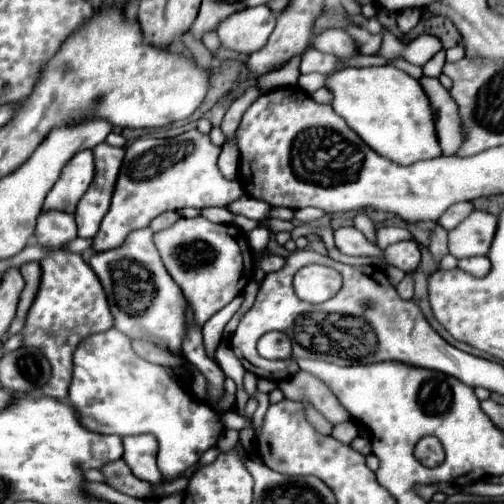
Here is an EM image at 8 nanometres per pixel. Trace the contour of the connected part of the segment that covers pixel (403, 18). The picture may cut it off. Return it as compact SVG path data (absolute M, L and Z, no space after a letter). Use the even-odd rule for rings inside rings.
M416 8L412 10L399 13L397 16L397 25L403 34L407 34L421 19L421 11Z

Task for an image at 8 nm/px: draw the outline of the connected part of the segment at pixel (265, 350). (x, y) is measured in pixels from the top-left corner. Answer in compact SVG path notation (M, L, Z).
M272 331L259 339L257 351L266 359L287 359L292 356L292 344L283 332Z

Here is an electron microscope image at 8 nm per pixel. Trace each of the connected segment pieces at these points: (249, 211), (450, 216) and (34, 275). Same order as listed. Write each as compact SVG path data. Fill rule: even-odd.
M242 195L240 199L232 201L228 205L228 209L232 213L238 213L238 215L244 215L248 219L266 219L268 217L268 211L270 211L270 205L264 205L264 201L256 201L254 197L248 197L248 195Z
M464 201L464 203L456 203L452 207L446 209L446 213L438 219L438 223L444 227L444 229L454 229L460 221L464 221L470 213L472 213L474 205L470 201Z
M30 261L30 263L24 263L20 265L20 273L26 281L26 287L22 291L22 297L20 297L20 305L18 305L18 313L16 313L16 319L12 321L10 329L8 329L8 335L16 335L22 331L24 327L24 321L26 321L26 315L28 315L28 309L32 307L34 303L34 297L38 293L38 287L40 287L40 263L36 261Z

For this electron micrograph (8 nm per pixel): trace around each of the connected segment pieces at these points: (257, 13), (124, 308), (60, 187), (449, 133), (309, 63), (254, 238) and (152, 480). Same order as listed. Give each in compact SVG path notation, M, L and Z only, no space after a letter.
M266 5L248 7L220 21L216 33L224 47L234 49L242 55L250 55L266 45L274 21L276 17Z
M152 229L132 231L120 249L100 253L90 259L90 267L104 285L108 305L114 317L114 327L128 335L130 339L142 337L156 345L180 351L184 337L184 307L186 299L180 287L172 281L164 269L158 249L152 241Z
M88 149L76 153L64 165L60 181L56 181L50 193L46 195L44 209L64 209L66 213L74 213L82 193L92 183L92 177L94 177L92 153Z
M422 75L420 85L434 113L436 137L442 147L442 153L454 155L456 147L460 147L460 141L462 141L462 129L460 129L460 117L456 113L456 103L452 101L450 93L440 85L438 79L430 79Z
M308 47L302 53L302 65L300 65L300 73L316 73L316 71L332 71L336 67L340 67L342 63L338 63L338 59L334 55L326 55L322 51L316 51L312 47Z
M256 227L248 233L248 243L254 251L264 249L268 245L268 239L270 239L270 229L266 229L266 227Z
M134 435L134 437L124 437L124 461L130 467L130 471L142 479L148 481L150 485L158 485L162 479L158 467L156 467L156 437L152 435Z

